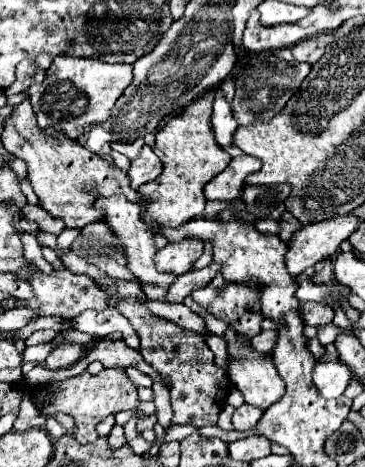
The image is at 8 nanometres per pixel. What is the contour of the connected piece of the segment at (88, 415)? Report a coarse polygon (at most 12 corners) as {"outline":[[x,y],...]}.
{"outline":[[124,368],[84,370],[56,382],[42,414],[66,412],[74,438],[90,444],[96,424],[134,410],[136,384]]}

